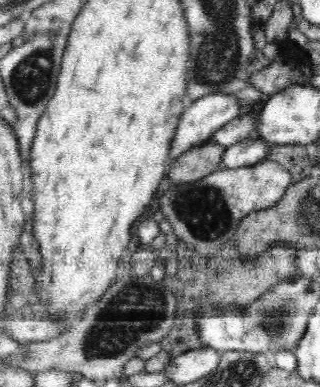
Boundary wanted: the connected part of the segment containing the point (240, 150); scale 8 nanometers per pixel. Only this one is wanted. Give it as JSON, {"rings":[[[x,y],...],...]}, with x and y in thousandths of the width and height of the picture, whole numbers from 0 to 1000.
{"rings":[[[781,354],[703,382],[694,419],[709,434],[738,437],[747,432],[775,432],[838,413],[844,401],[844,370],[831,362]]]}

